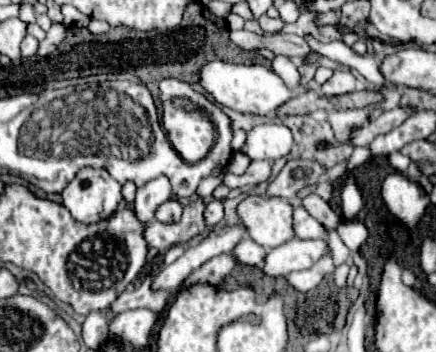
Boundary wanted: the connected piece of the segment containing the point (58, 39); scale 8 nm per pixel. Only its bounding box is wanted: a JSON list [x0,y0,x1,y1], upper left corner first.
[38,23,66,57]

